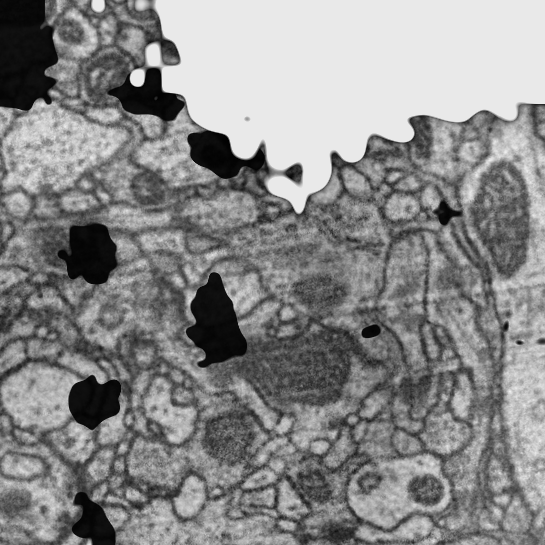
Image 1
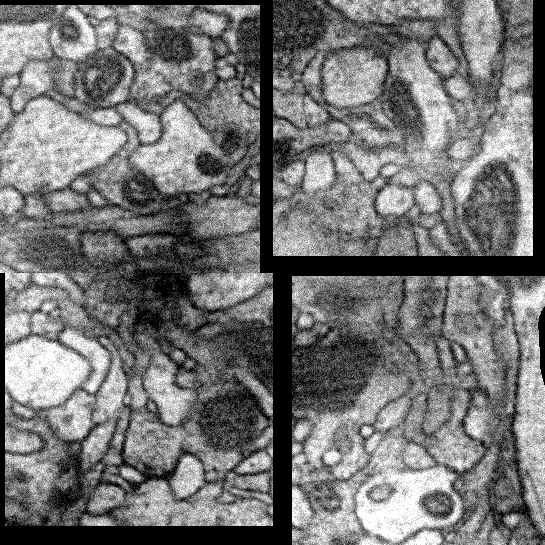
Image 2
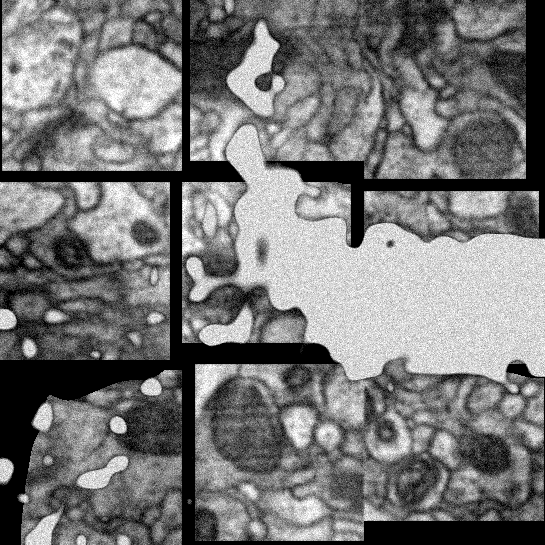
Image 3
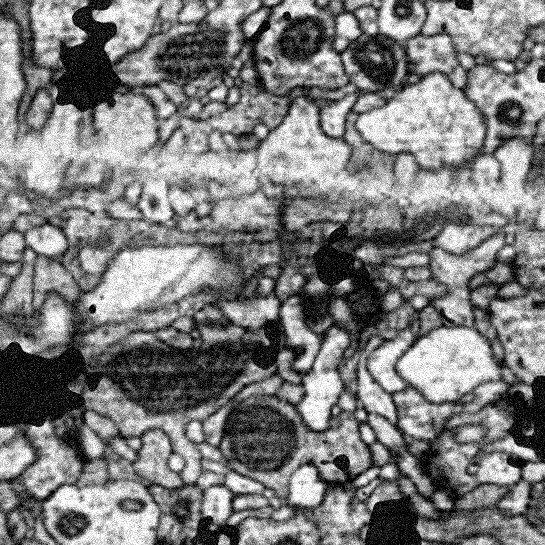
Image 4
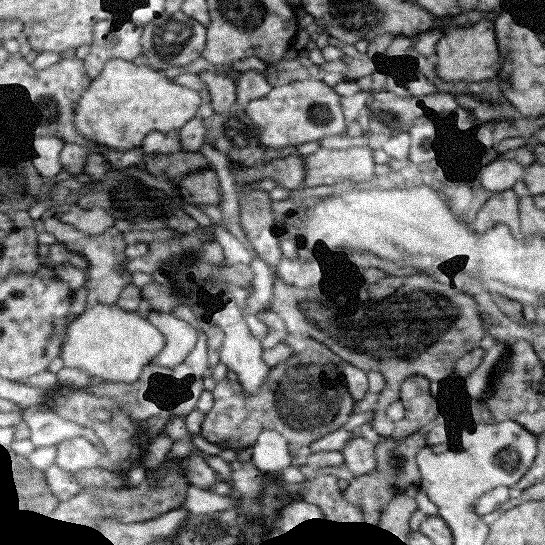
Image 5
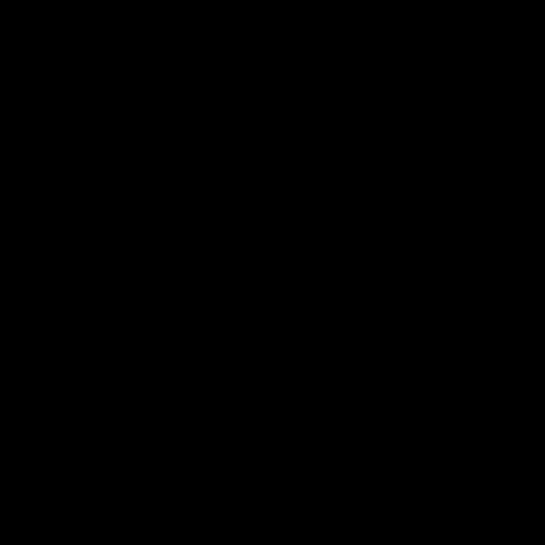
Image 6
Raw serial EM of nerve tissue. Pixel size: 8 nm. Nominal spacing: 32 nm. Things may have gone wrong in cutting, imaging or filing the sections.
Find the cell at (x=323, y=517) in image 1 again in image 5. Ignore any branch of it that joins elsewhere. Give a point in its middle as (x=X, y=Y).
(x=396, y=459)

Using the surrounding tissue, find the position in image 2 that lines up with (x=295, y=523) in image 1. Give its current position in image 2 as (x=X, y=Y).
(x=303, y=532)

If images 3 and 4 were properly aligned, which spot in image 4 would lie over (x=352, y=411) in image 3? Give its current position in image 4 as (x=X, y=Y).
(x=460, y=149)

